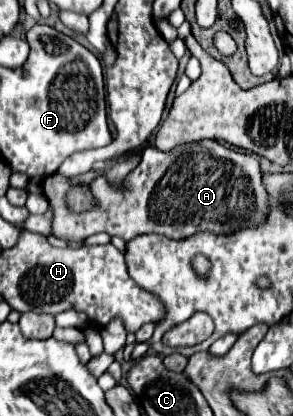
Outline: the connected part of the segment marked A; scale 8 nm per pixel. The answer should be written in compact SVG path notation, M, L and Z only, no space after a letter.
M216 140L184 144L170 152L148 148L140 164L118 188L106 178L92 182L98 206L90 212L74 214L66 208L64 196L72 188L66 176L52 174L44 182L44 194L54 208L54 234L62 240L82 240L96 232L108 232L130 240L130 234L156 232L168 238L186 238L196 232L234 232L254 228L268 216L268 194L262 186L262 168L254 154L234 152Z

